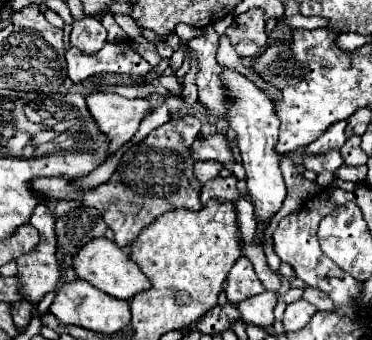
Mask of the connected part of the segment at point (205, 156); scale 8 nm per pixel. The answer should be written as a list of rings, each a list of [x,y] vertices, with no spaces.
[[[224,130],[208,134],[206,138],[196,138],[194,144],[190,146],[190,154],[192,160],[214,160],[222,162],[226,169],[232,170],[236,174],[236,178],[244,178],[244,170],[240,164],[234,164],[234,157],[226,140]]]

